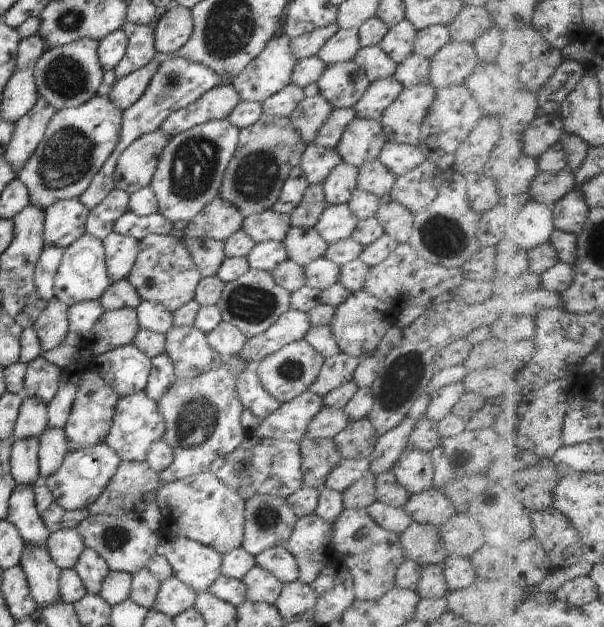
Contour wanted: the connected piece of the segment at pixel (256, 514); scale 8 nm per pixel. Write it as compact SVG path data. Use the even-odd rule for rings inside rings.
M255 494L245 501L241 547L256 557L270 547L285 546L298 519L286 498Z

